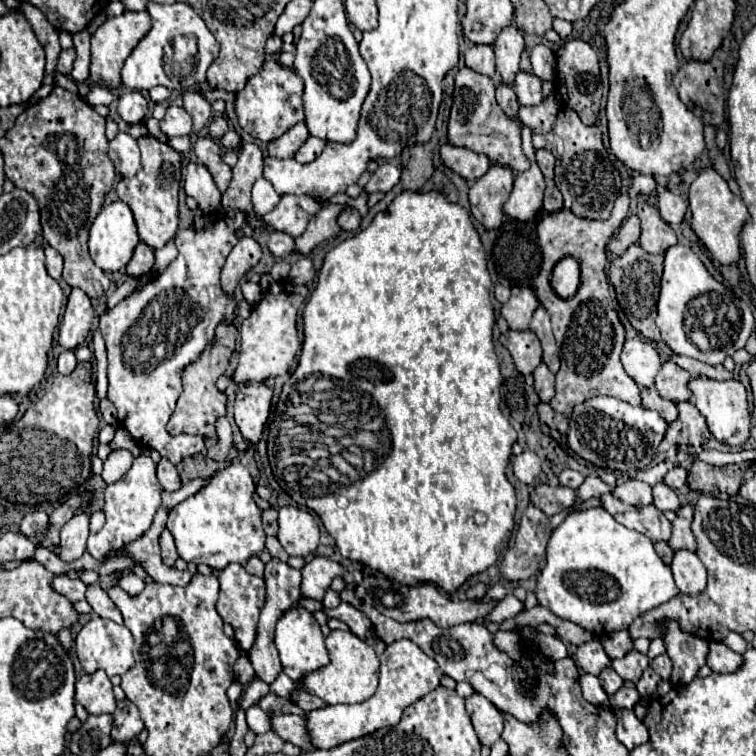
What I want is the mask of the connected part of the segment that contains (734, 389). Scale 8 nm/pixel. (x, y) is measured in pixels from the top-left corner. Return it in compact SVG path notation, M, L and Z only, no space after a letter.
M697 376L697 378L691 378L689 390L693 392L693 404L703 414L703 418L707 420L707 426L709 426L711 434L719 442L729 444L729 446L739 446L739 444L747 442L751 414L749 414L745 386L739 380L717 382L717 380L711 380L711 378L705 378L705 376Z

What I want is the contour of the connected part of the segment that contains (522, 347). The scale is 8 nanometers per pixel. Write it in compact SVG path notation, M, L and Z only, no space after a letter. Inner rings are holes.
M509 330L499 342L511 352L515 368L521 374L531 374L541 364L541 344L531 330Z

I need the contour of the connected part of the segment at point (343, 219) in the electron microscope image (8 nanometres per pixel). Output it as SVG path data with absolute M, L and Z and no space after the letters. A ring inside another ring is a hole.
M347 206L347 208L341 212L341 216L337 218L337 222L339 222L339 226L341 226L343 230L357 230L359 224L361 224L361 214L359 214L355 208Z

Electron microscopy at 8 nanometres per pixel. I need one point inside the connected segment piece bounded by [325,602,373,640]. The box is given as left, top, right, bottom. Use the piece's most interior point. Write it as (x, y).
(359, 624)

